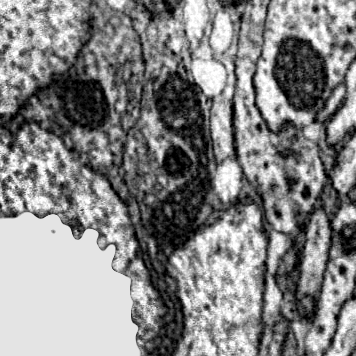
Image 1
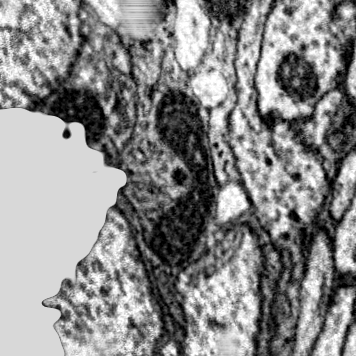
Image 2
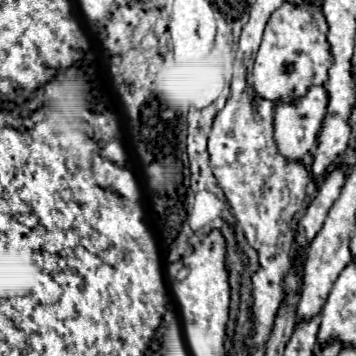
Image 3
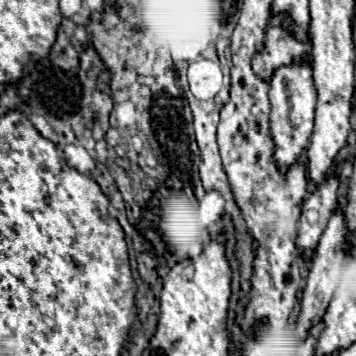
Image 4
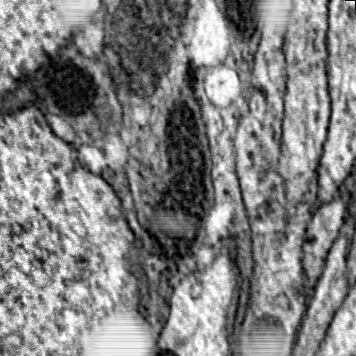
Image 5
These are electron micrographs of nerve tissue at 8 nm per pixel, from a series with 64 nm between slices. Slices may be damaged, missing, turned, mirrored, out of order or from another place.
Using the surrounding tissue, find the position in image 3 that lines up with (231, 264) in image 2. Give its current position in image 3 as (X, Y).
(209, 260)

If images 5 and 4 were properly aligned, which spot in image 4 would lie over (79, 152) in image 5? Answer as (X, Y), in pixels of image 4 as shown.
(66, 153)

